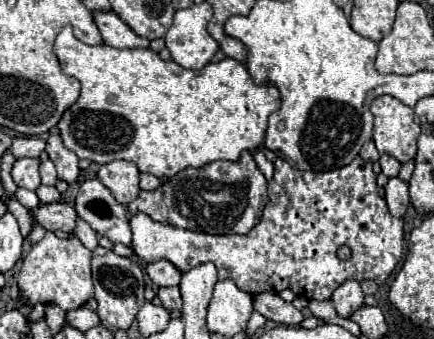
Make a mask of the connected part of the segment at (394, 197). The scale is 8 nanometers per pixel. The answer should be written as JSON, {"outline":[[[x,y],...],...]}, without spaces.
{"outline":[[[391,177],[385,185],[385,201],[391,215],[403,217],[409,207],[409,185],[399,177]]]}

